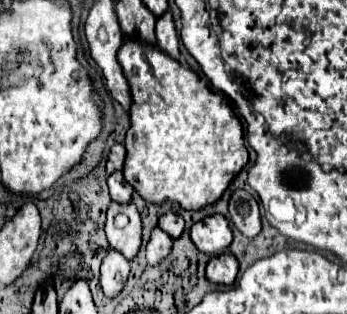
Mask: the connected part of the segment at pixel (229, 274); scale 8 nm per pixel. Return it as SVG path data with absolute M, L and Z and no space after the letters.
M221 254L209 260L207 270L205 270L205 278L213 284L223 284L223 286L231 286L235 282L239 264L235 260L233 254Z

